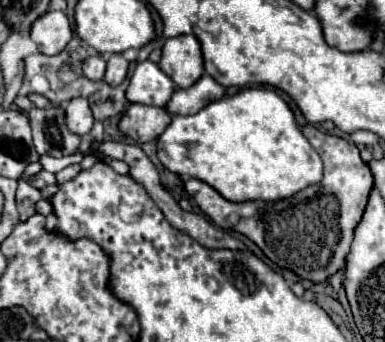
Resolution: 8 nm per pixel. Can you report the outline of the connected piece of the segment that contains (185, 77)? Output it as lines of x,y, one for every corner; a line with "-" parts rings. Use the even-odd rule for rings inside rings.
193,34
167,38
161,50
159,68
179,86
189,88
203,74
201,46

